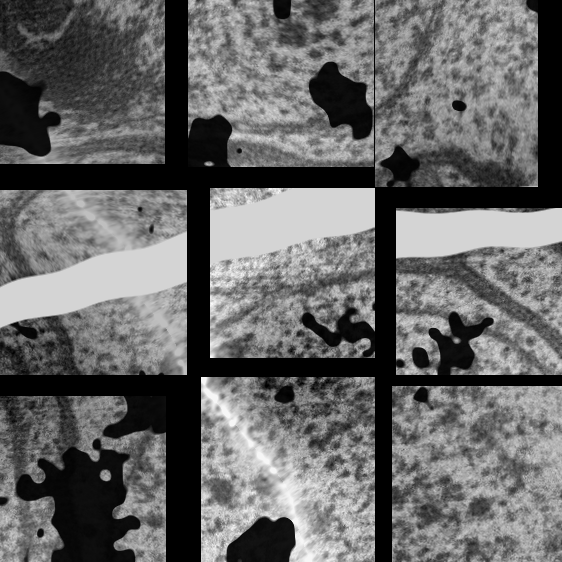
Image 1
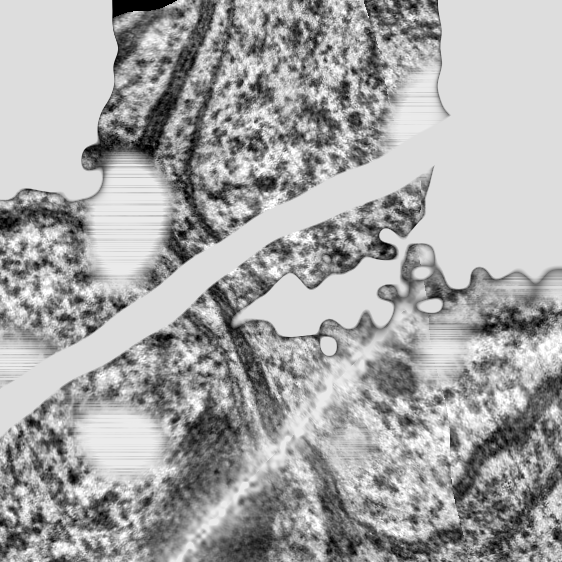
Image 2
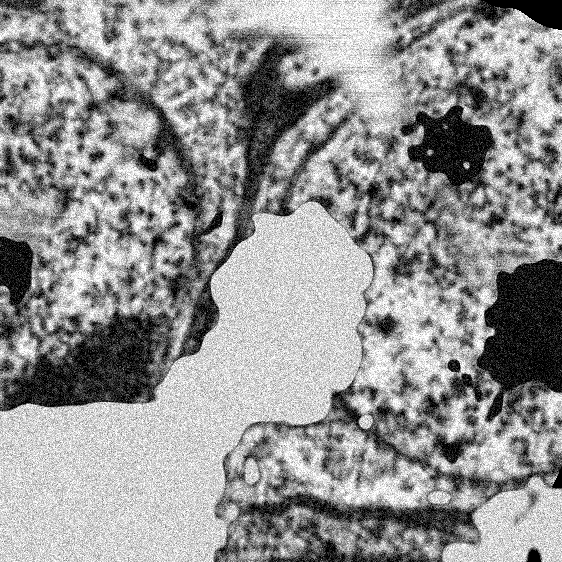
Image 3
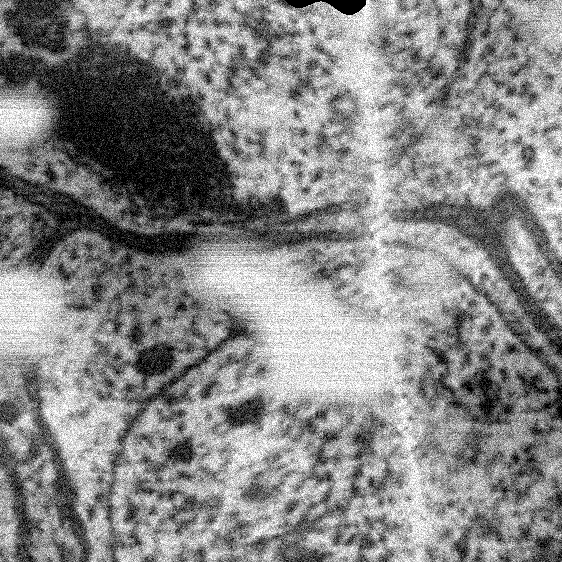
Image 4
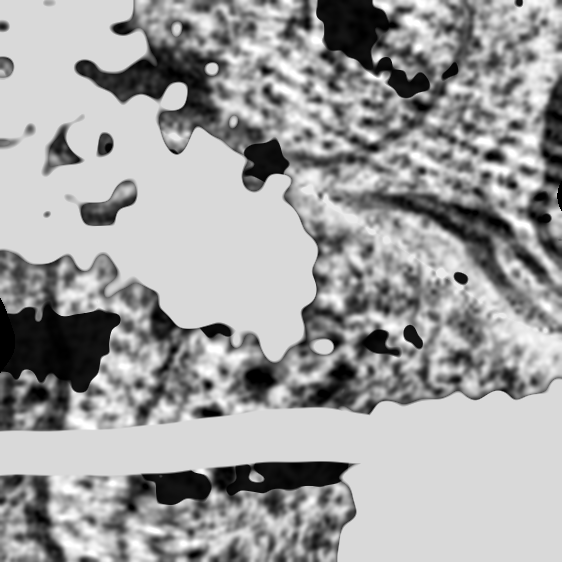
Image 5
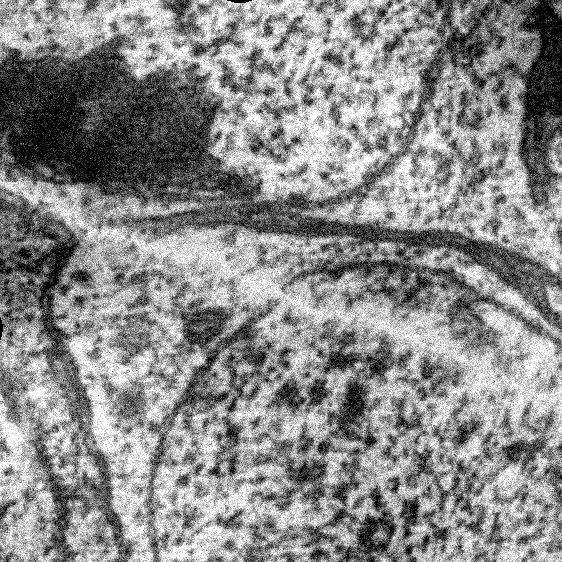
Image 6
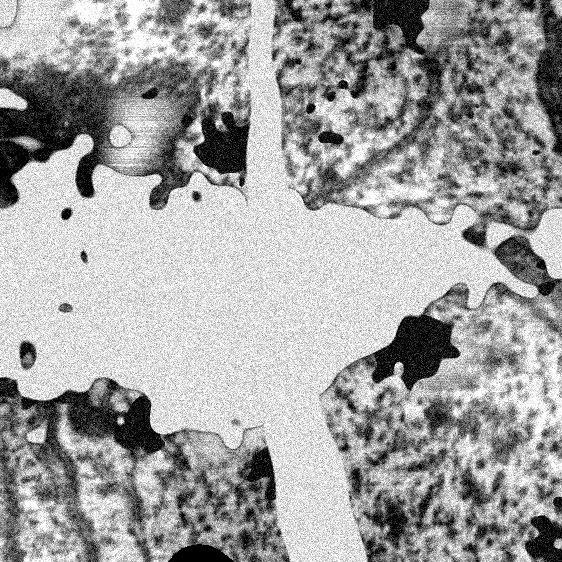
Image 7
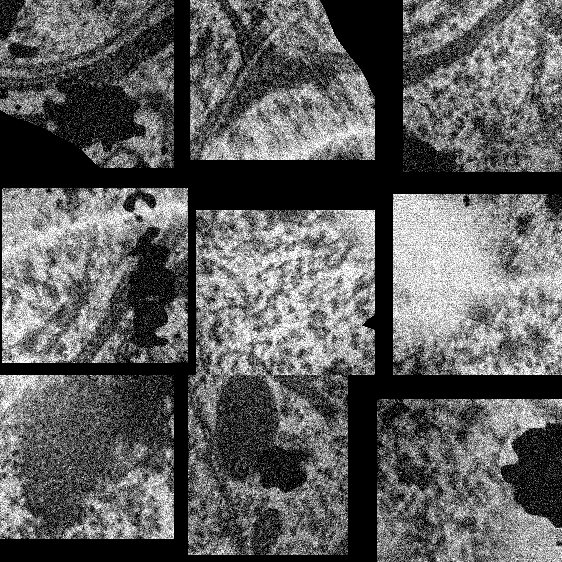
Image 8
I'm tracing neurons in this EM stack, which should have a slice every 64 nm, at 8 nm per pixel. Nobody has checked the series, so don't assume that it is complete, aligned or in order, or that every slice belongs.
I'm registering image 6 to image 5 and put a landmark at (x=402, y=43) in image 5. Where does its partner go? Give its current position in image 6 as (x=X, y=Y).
(x=390, y=36)

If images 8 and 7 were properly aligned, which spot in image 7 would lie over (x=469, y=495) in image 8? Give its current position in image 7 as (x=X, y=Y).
(x=246, y=525)

